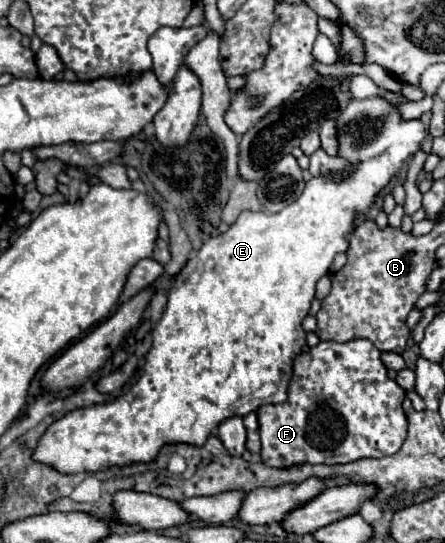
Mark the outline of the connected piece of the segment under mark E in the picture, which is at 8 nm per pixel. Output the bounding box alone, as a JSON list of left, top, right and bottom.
[33,96,425,474]

